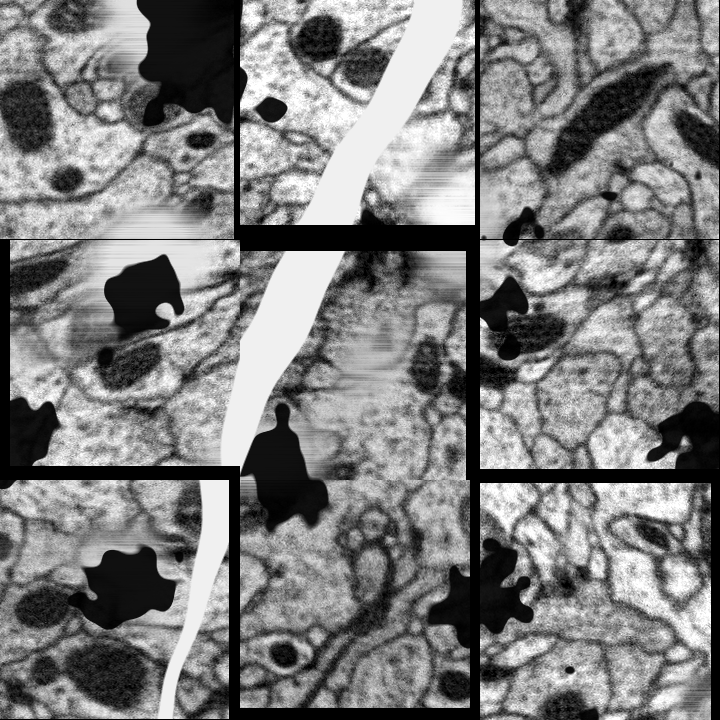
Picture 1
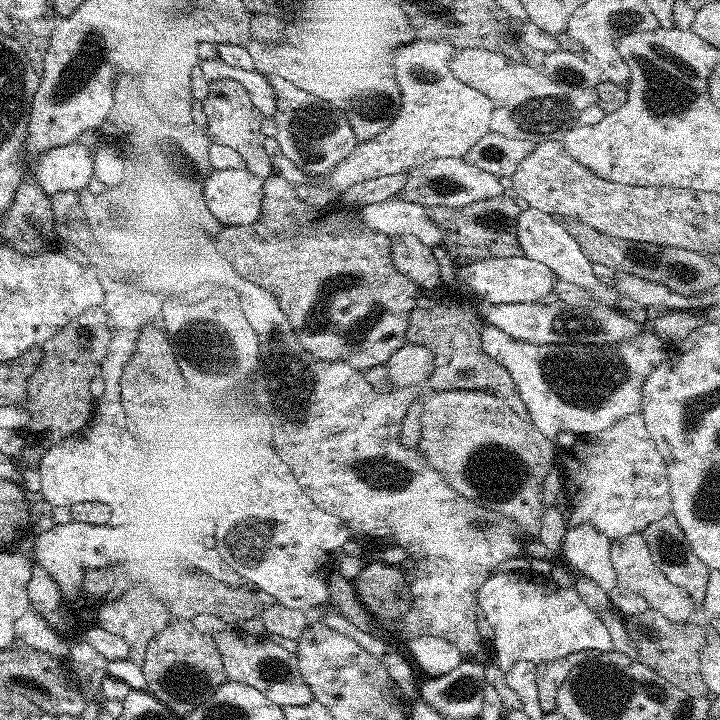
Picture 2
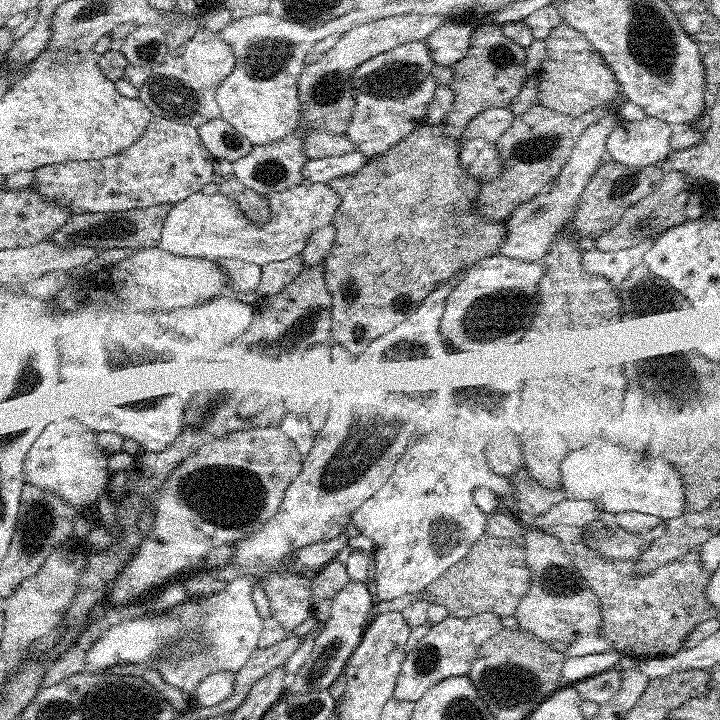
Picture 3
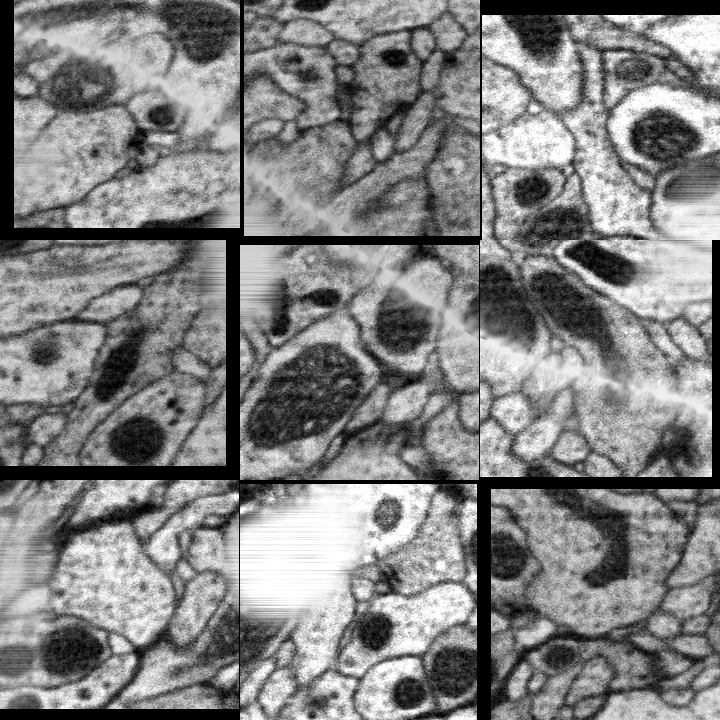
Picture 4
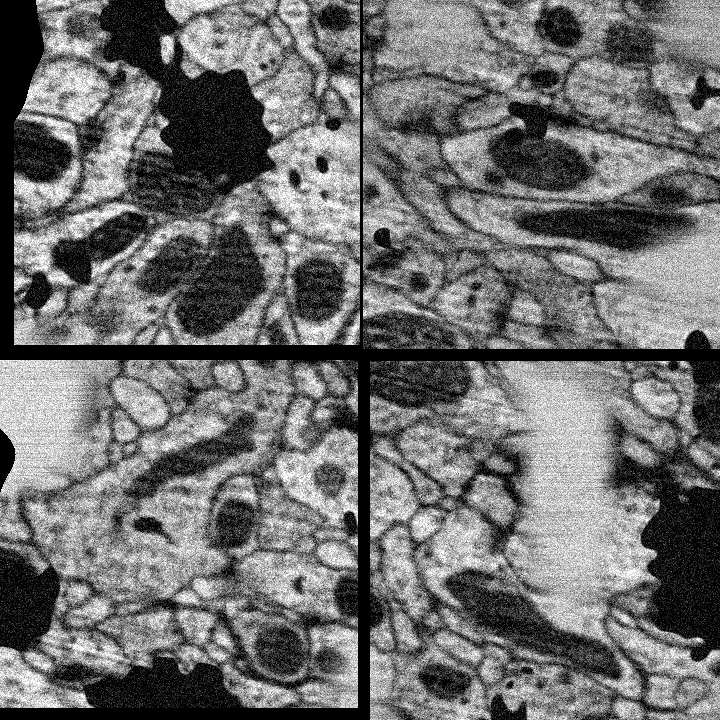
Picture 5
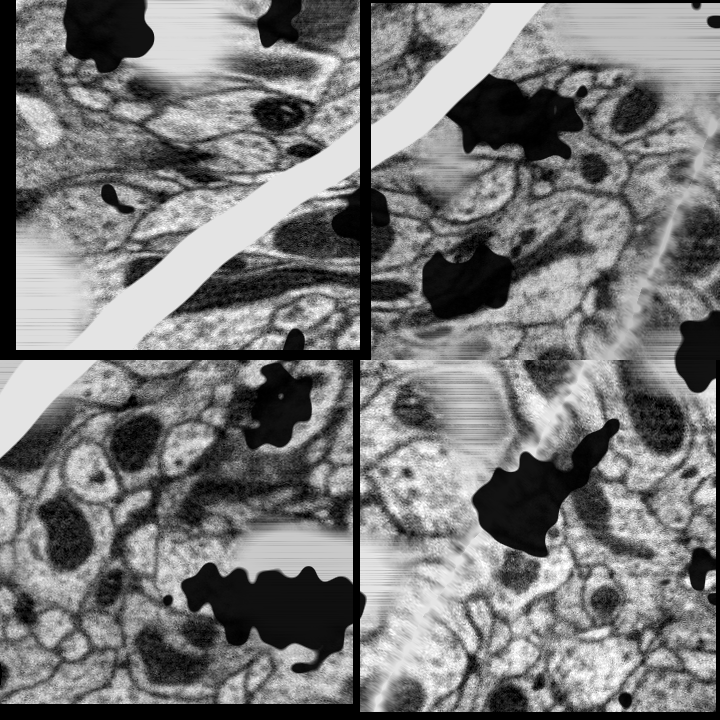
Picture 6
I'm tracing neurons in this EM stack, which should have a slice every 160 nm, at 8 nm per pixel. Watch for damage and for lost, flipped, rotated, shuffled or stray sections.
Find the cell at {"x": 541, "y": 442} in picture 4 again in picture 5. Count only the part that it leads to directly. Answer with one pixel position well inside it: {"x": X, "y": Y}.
{"x": 147, "y": 408}

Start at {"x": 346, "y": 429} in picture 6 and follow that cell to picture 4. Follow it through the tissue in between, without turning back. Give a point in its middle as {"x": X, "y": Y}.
{"x": 307, "y": 389}

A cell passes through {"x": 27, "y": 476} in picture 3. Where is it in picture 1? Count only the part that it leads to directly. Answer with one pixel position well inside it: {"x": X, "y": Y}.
{"x": 91, "y": 457}

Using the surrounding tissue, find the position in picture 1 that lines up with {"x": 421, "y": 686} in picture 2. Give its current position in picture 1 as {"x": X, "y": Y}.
{"x": 331, "y": 669}

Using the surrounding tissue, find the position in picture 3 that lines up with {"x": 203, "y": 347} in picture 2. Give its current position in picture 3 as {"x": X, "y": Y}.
{"x": 507, "y": 308}

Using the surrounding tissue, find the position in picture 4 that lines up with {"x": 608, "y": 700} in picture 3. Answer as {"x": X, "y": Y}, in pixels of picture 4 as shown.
{"x": 564, "y": 673}

